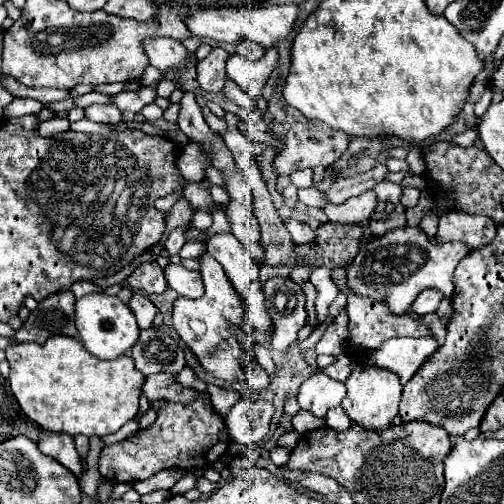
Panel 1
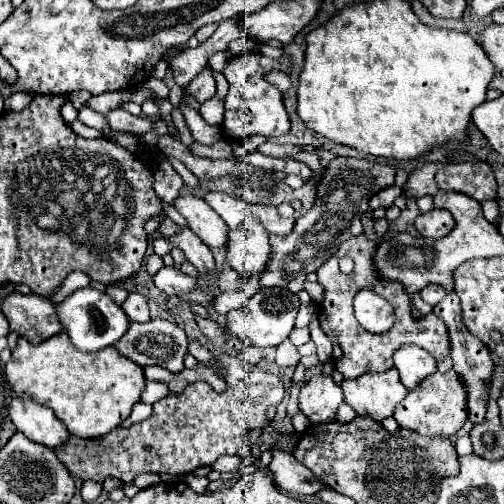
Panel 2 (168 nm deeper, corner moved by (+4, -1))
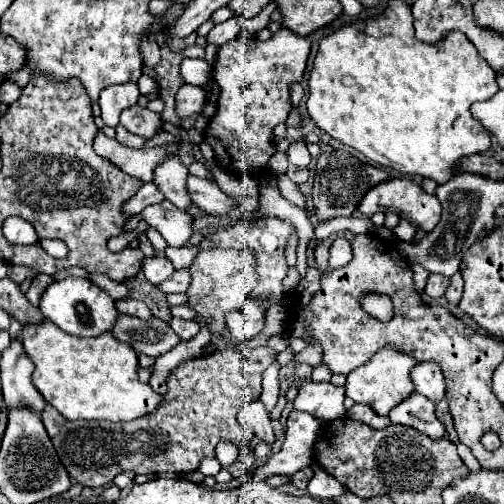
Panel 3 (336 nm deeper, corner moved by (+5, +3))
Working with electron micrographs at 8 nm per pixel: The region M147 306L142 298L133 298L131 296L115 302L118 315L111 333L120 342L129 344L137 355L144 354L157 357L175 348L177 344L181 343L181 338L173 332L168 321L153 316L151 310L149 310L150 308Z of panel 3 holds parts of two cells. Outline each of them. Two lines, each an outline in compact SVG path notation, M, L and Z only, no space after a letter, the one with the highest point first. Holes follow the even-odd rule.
M131 296L126 299L115 302L118 313L128 314L128 316L135 316L143 321L152 320L153 316L148 305L142 300L142 298L133 298Z
M118 313L113 330L114 338L129 344L137 355L157 357L181 343L168 321L154 317L143 321L135 316Z

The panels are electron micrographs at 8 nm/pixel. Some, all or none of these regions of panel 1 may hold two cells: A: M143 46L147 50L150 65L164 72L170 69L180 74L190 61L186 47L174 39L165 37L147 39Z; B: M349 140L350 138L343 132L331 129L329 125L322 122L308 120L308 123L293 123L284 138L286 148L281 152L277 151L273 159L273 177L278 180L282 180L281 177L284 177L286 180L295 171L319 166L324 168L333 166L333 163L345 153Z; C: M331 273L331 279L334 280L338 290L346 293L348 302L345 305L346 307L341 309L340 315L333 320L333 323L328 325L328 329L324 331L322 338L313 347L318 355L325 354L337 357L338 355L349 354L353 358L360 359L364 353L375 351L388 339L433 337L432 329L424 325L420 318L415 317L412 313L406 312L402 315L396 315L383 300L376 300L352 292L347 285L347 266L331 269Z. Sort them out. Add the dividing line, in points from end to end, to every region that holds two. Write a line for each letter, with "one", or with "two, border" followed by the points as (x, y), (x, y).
A: one
B: one
C: two, border (345, 308), (346, 331), (346, 353)

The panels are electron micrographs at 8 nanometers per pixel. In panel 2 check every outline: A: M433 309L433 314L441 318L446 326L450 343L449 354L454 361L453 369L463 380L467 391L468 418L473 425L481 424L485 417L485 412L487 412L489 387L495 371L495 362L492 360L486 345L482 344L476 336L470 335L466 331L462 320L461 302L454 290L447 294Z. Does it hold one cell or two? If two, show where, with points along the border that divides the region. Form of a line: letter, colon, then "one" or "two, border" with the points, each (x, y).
A: one

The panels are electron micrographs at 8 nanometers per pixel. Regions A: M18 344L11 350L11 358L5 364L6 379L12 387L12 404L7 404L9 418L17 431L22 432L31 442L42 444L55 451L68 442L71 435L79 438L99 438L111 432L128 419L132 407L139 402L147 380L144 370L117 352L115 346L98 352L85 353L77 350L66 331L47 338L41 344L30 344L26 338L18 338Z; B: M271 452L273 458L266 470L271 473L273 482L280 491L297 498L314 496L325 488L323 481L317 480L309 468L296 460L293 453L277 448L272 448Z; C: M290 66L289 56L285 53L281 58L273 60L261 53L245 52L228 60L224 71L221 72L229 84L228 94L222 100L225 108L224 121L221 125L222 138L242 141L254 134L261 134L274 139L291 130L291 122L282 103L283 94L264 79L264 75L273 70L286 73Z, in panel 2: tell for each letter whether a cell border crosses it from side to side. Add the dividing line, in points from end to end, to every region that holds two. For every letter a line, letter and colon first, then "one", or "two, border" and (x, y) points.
A: two, border (13, 395), (21, 399), (36, 401), (48, 407), (67, 428), (70, 435)
B: one
C: one

